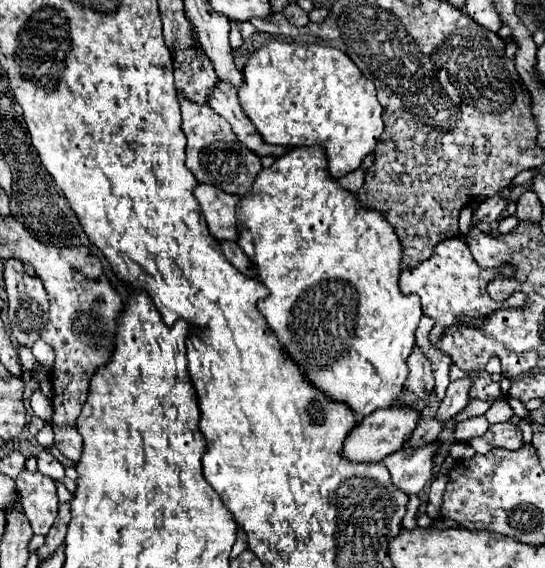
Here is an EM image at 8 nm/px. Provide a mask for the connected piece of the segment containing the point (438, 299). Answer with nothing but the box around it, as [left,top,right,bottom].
[400,237,524,343]

